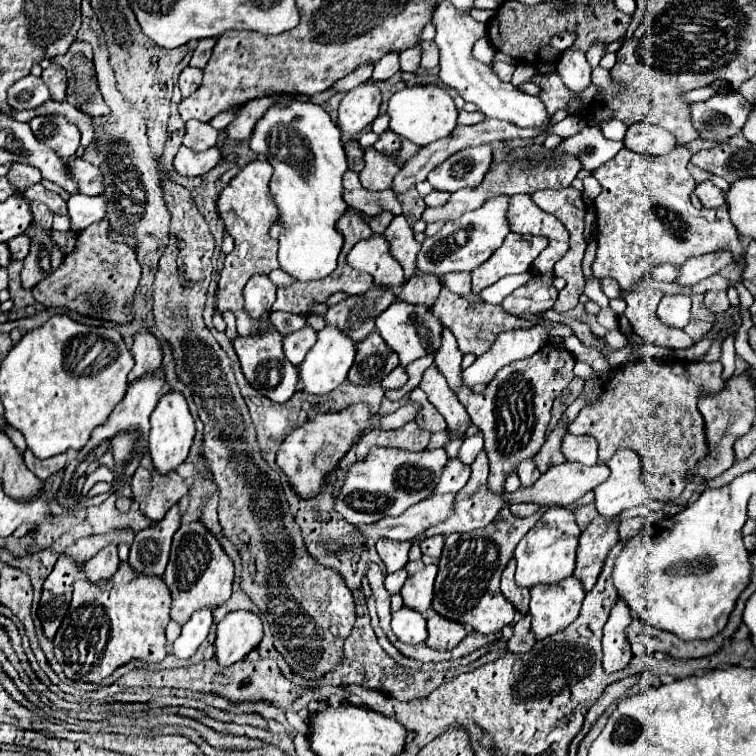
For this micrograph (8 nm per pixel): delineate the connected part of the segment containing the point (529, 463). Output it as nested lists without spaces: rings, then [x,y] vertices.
[[[523,460],[519,466],[517,466],[517,476],[521,480],[523,486],[531,486],[535,484],[535,480],[541,476],[541,472],[535,468],[533,460]]]

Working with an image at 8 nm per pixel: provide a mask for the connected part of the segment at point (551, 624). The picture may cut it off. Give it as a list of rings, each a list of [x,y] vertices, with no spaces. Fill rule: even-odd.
[[[569,576],[559,584],[537,584],[531,588],[531,630],[537,640],[567,628],[577,618],[583,598],[583,584],[579,584],[575,576]]]

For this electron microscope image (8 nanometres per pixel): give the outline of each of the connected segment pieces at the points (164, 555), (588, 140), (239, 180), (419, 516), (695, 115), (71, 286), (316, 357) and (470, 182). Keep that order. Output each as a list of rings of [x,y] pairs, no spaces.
[[[175,504],[161,522],[155,522],[153,526],[137,532],[129,554],[131,566],[141,574],[161,576],[169,560],[173,532],[179,530],[179,526],[181,526],[181,510],[179,504]]]
[[[587,126],[579,134],[565,138],[555,150],[569,156],[577,156],[581,166],[593,172],[595,168],[611,160],[621,148],[623,144],[615,140],[607,140],[599,126]]]
[[[267,160],[249,162],[231,182],[223,188],[217,200],[217,210],[221,220],[225,222],[227,234],[235,238],[235,250],[227,254],[225,266],[219,272],[219,290],[217,290],[217,308],[221,312],[233,310],[237,316],[237,332],[247,336],[255,332],[257,324],[243,312],[243,288],[247,278],[253,274],[269,274],[277,264],[277,240],[269,236],[269,226],[277,220],[277,206],[269,192],[269,180],[273,176],[273,168]]]
[[[455,492],[443,496],[429,496],[419,504],[413,504],[397,518],[385,518],[377,524],[363,530],[365,544],[375,544],[381,536],[391,540],[411,540],[419,536],[419,532],[431,528],[431,524],[439,524],[439,520],[447,520],[451,516],[451,504],[455,504]]]
[[[721,92],[713,94],[709,100],[693,102],[689,110],[691,124],[703,140],[727,142],[731,136],[743,132],[753,106],[737,92]]]
[[[97,220],[79,232],[75,252],[65,256],[61,266],[33,288],[33,296],[47,308],[65,306],[69,310],[77,310],[79,314],[125,324],[133,320],[129,304],[139,284],[139,276],[141,266],[137,262],[135,250],[127,248],[123,242],[111,240],[109,222]]]
[[[327,324],[321,332],[317,332],[315,346],[307,352],[303,364],[299,366],[299,378],[303,382],[303,390],[311,394],[327,394],[335,390],[345,378],[355,358],[355,340],[351,336],[339,332],[339,328]]]
[[[491,146],[465,148],[449,156],[429,174],[429,184],[435,190],[457,192],[459,188],[477,188],[491,166]]]

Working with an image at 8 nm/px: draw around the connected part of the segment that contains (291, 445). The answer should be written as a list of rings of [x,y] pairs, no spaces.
[[[355,404],[341,412],[315,416],[313,420],[305,422],[301,428],[297,428],[293,434],[285,438],[277,452],[277,464],[287,474],[289,484],[299,496],[311,498],[321,490],[323,476],[329,470],[333,470],[333,466],[347,454],[351,444],[361,438],[363,430],[369,424],[369,416],[371,414],[367,404]]]

